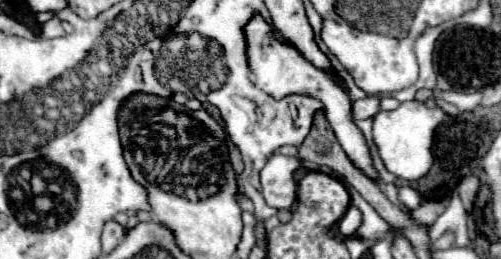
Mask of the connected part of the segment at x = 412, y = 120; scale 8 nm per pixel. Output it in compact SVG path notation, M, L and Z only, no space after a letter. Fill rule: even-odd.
M403 102L397 110L373 116L373 142L385 168L403 180L419 180L433 166L433 136L441 122L449 120L439 108L427 108L423 102Z

